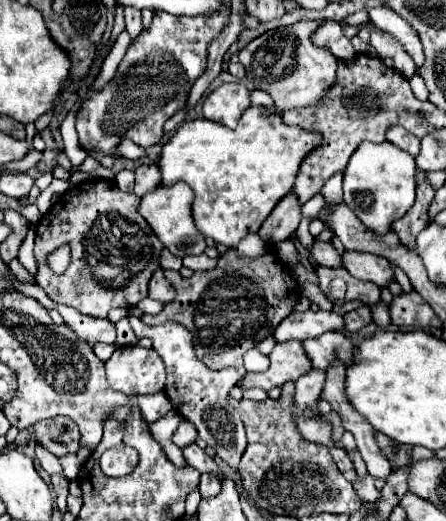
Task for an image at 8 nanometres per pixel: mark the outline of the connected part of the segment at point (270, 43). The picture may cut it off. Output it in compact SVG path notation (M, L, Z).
M299 21L285 29L279 27L263 33L239 51L239 61L247 69L247 79L255 89L267 91L279 111L319 105L337 83L337 57L311 41L319 25L319 21Z

